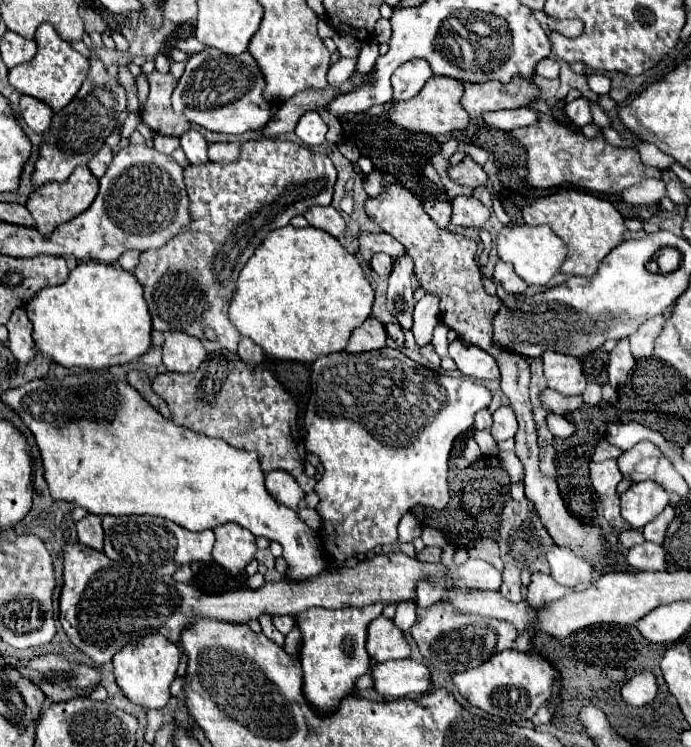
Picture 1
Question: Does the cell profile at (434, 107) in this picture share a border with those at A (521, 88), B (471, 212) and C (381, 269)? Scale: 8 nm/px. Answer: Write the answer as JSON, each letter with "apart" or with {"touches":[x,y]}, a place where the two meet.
{"A":{"touches":[462,104]},"B":"apart","C":"apart"}

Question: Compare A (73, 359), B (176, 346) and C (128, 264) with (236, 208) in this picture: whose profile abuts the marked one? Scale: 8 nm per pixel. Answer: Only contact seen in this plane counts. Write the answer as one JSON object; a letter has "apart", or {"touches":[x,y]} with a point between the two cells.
{"A":{"touches":[144,299]},"B":{"touches":[189,335]},"C":{"touches":[138,263]}}

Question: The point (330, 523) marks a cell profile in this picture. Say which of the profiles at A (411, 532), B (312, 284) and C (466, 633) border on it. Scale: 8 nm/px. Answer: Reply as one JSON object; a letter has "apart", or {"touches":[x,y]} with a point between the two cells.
{"A":{"touches":[398,524]},"B":{"touches":[326,354]},"C":"apart"}

